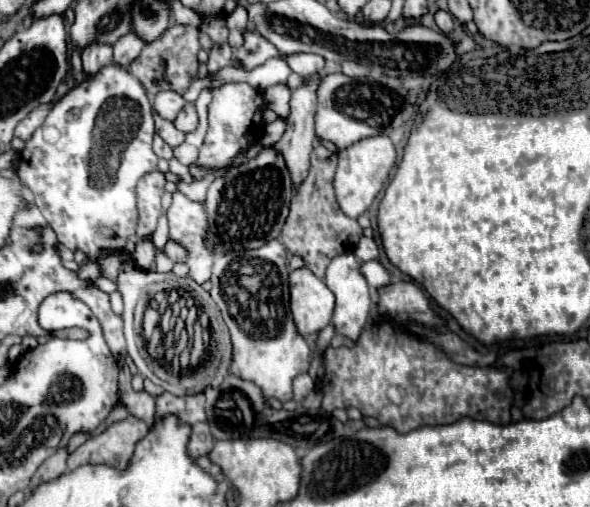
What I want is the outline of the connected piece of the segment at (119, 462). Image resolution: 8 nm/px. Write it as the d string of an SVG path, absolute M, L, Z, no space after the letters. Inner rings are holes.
M129 415L123 421L109 425L103 433L87 439L81 447L71 453L67 461L69 469L75 469L85 463L107 463L113 467L127 467L135 451L135 443L147 435L149 427L145 421ZM123 423L123 425L119 425Z

